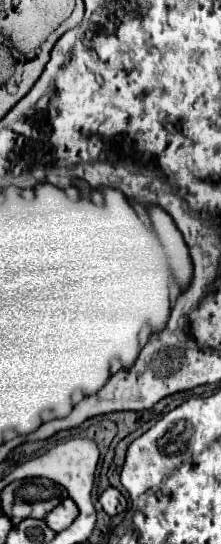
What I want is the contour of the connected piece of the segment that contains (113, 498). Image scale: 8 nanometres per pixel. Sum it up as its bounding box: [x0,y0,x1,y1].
[100,488,126,516]

